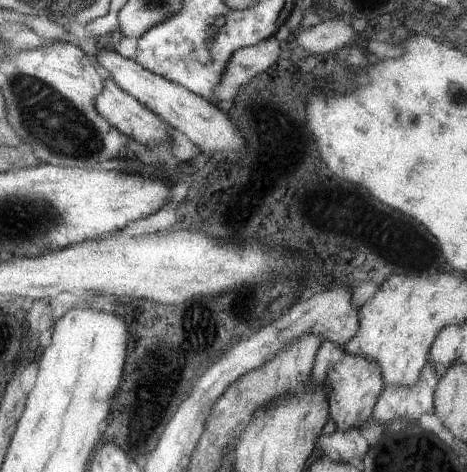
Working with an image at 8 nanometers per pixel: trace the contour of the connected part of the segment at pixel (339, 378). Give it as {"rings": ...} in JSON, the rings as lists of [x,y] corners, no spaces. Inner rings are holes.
{"rings":[[[325,341],[321,342],[319,349],[316,351],[312,365],[310,383],[322,384],[322,389],[326,393],[328,417],[334,421],[335,429],[341,433],[353,426],[359,427],[364,424],[366,419],[371,415],[372,407],[383,390],[380,370],[374,362],[366,358],[361,358],[360,356],[346,354],[342,347],[340,348],[338,345]]]}

